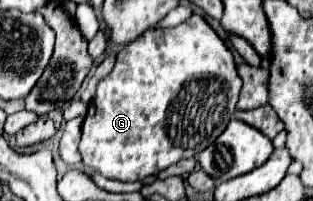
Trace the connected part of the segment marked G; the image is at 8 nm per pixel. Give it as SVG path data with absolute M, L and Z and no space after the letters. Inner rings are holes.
M190 16L188 20L184 20L182 24L178 24L174 28L148 30L140 38L136 38L134 42L130 42L124 50L120 50L120 54L116 58L114 70L98 84L98 92L96 92L94 100L90 102L88 114L86 114L84 124L82 124L82 140L80 140L82 162L86 166L94 168L96 172L100 172L102 176L112 178L112 180L122 180L122 182L136 182L136 180L144 180L150 174L158 174L160 170L166 170L168 166L172 166L172 164L176 164L176 162L180 162L184 158L196 156L198 152L202 152L206 146L210 146L224 132L224 128L228 126L230 118L234 116L240 88L242 88L242 80L238 76L238 70L236 70L232 52L226 48L224 40L206 24L206 20L202 16Z

